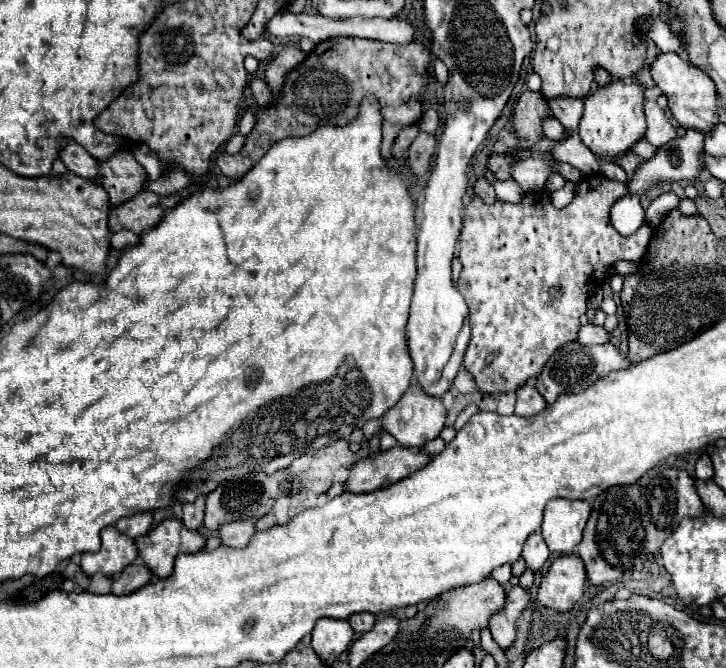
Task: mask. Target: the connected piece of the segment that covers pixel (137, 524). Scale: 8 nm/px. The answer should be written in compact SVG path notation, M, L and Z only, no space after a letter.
M140 512L140 514L136 514L136 516L120 518L120 520L116 522L116 528L118 528L120 532L128 534L130 538L144 536L150 526L152 526L152 512Z

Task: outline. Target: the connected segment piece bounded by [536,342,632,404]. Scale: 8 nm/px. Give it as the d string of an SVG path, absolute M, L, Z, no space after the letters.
M568 342L552 358L546 362L544 370L538 376L536 390L544 396L548 404L552 404L558 394L572 394L572 392L584 392L588 386L592 386L596 380L608 376L614 370L622 370L632 366L632 360L618 352L614 344L602 344L602 346L582 346L578 342Z

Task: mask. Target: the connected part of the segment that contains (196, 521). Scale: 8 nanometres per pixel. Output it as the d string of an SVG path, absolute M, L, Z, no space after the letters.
M200 496L192 504L188 504L188 502L184 504L184 518L182 518L182 522L186 524L186 528L198 530L202 526L202 520L204 520L204 500L206 500L206 496Z

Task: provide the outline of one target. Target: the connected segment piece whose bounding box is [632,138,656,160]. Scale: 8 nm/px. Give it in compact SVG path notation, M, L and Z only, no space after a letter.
M642 138L638 144L634 144L632 152L638 154L638 156L642 156L644 160L648 160L648 158L652 158L652 154L656 154L656 148L654 148L652 144L648 144L648 142Z

